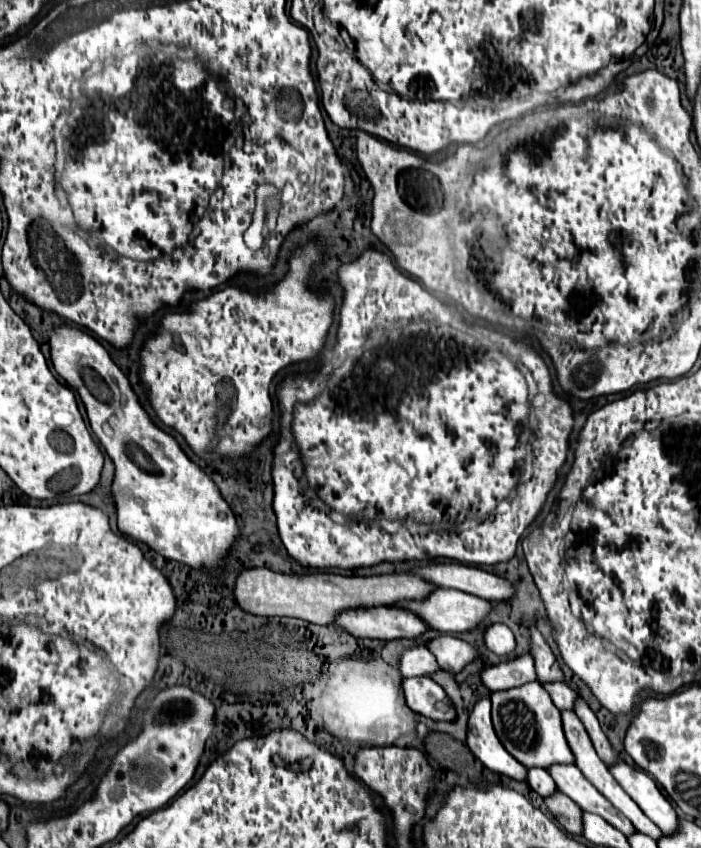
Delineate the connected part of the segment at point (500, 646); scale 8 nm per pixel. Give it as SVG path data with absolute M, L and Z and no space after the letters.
M494 623L486 629L484 633L484 641L486 641L486 647L496 653L498 657L508 657L514 647L516 647L516 641L514 641L514 633L502 625L502 623Z

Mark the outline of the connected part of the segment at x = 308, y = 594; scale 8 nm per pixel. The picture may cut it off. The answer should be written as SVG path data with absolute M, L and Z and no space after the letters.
M246 569L236 579L238 605L254 615L266 617L296 617L316 625L330 625L334 617L348 609L372 609L382 605L396 605L398 601L422 601L438 587L412 573L376 575L376 577L342 577L332 573L312 575L282 575L270 569Z

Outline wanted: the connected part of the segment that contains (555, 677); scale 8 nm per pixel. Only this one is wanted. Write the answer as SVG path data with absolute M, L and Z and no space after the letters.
M532 629L532 655L536 659L536 673L538 673L540 683L564 681L564 673L552 653L552 649L548 647L548 643L544 641L544 637L540 635L538 629Z

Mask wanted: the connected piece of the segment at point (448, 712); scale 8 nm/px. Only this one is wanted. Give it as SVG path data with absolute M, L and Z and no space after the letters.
M430 677L404 679L404 695L406 695L408 707L428 719L434 719L434 721L456 719L456 709L450 697Z

